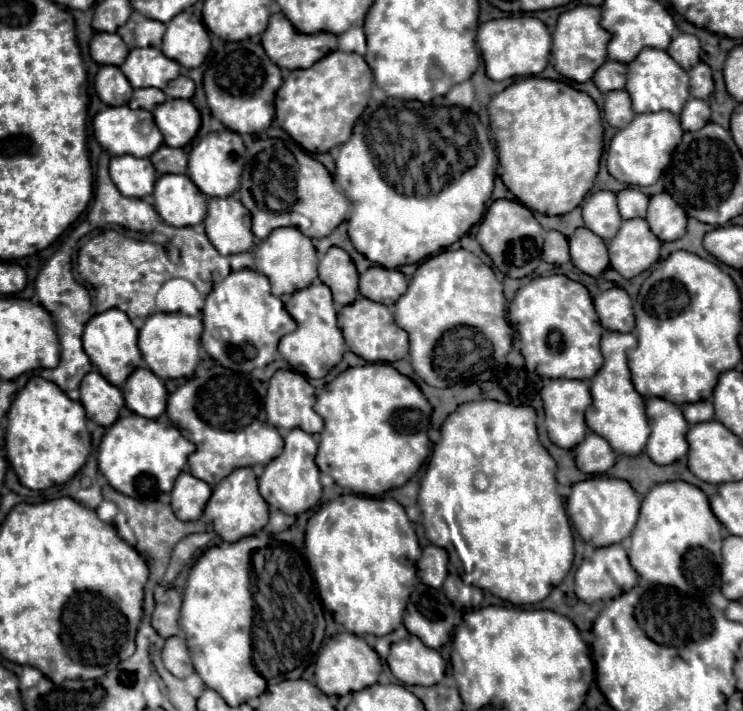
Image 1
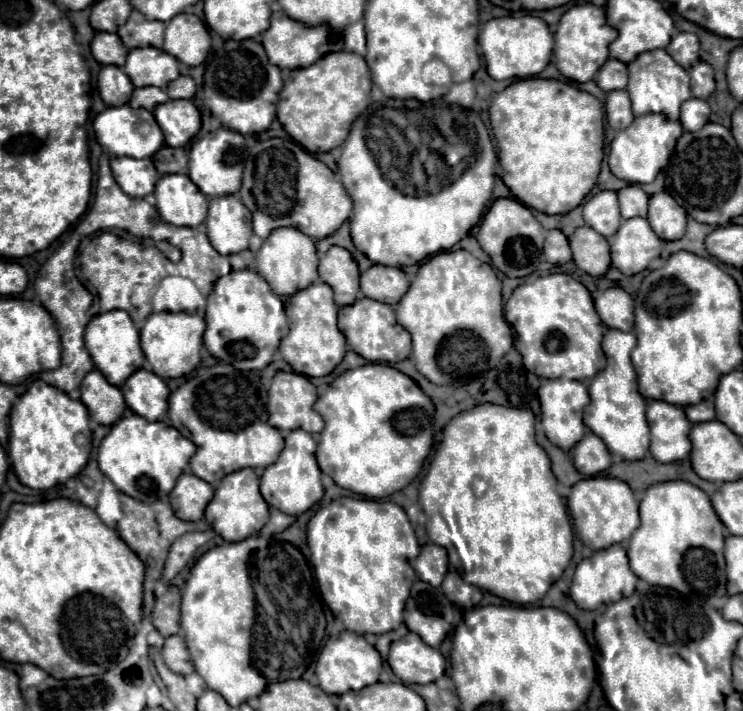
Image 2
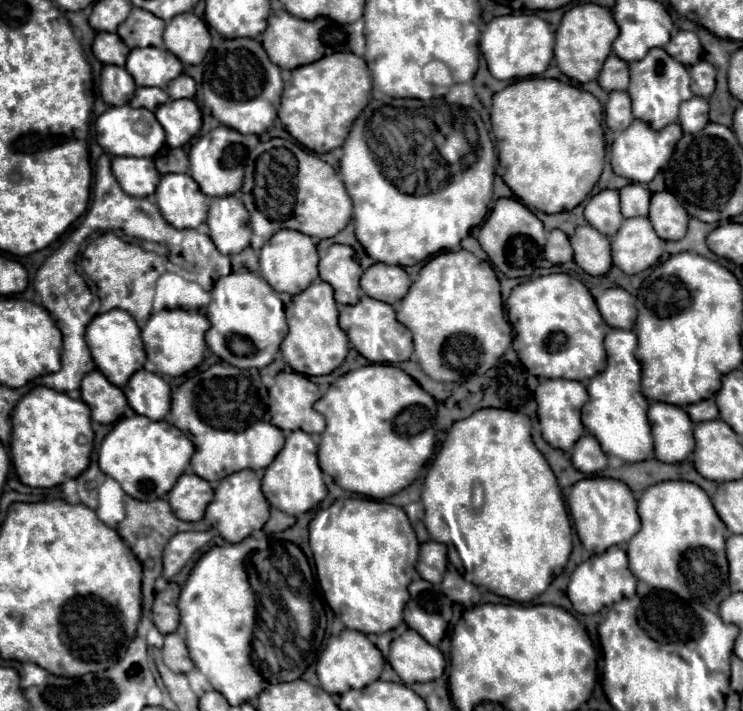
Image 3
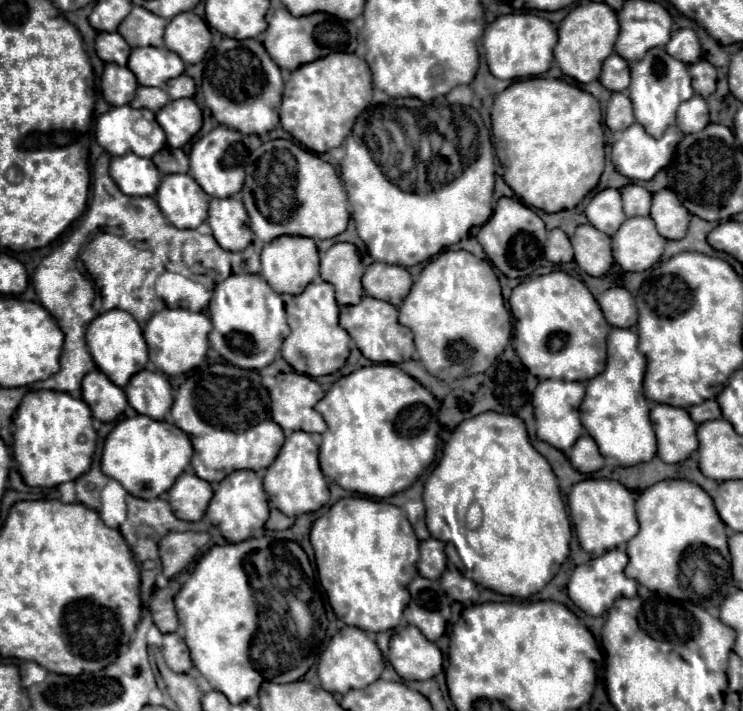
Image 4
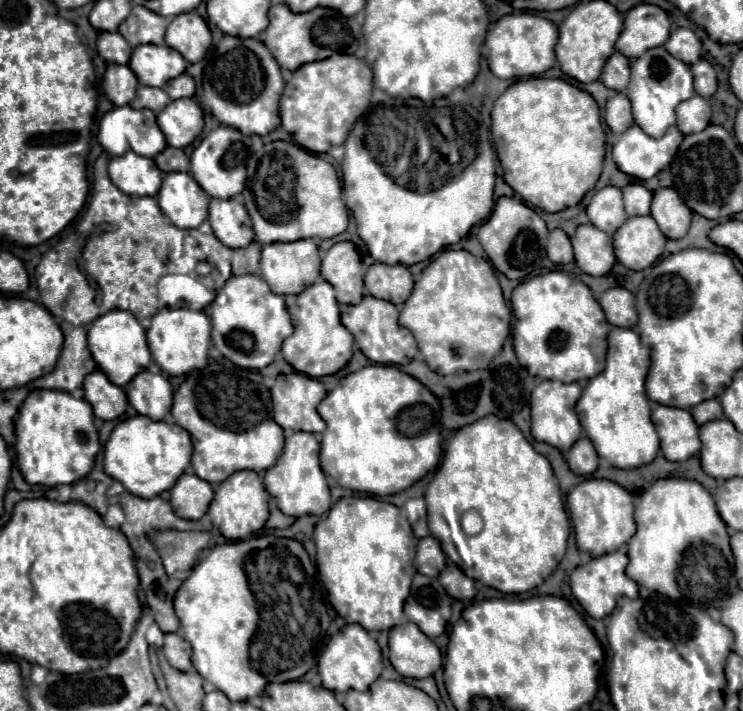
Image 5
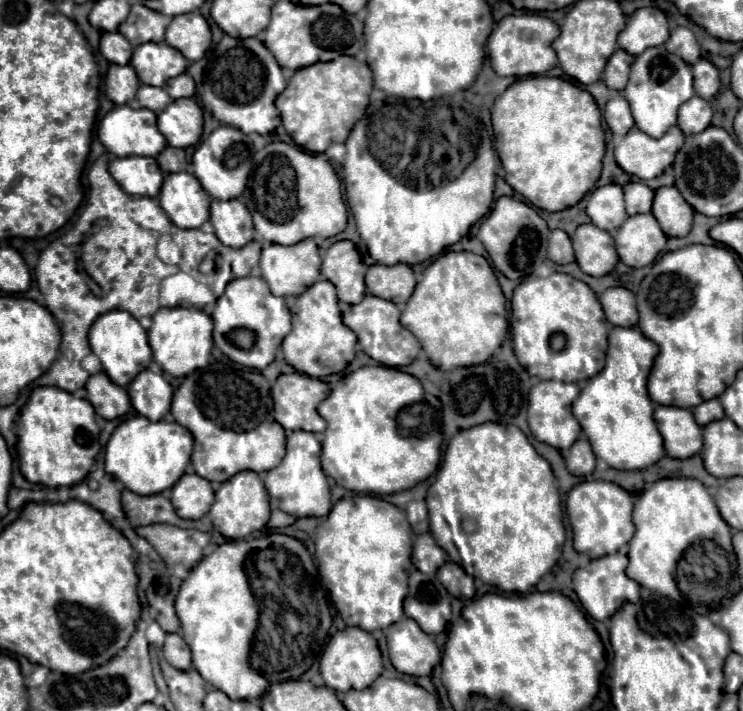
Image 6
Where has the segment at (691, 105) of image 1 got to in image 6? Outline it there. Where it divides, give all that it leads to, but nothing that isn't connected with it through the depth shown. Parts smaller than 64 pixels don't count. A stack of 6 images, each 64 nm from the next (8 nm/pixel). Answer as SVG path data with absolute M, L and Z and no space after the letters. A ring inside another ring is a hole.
M692 96L678 108L678 126L686 136L702 132L704 128L710 126L710 120L712 120L710 102L700 96Z

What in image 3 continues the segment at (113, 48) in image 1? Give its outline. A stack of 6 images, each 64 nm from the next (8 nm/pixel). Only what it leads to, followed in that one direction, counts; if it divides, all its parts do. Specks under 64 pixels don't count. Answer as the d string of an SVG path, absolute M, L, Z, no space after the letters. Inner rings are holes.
M98 32L96 38L94 38L94 44L92 44L92 52L94 52L94 56L96 56L102 64L124 66L130 48L120 40L118 34Z

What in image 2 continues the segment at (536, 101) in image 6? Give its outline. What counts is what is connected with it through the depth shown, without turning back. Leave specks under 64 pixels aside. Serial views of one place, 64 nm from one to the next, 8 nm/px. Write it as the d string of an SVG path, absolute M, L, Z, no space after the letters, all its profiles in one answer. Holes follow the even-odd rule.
M516 80L494 96L490 106L490 124L498 142L498 158L504 170L502 180L524 206L544 214L566 214L594 188L604 156L604 112L602 104L592 94L560 80Z

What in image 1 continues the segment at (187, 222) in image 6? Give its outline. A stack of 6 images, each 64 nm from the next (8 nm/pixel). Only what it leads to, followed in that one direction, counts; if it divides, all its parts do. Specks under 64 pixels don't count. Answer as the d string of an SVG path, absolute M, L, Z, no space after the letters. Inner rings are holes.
M184 174L161 175L154 184L154 208L170 226L196 226L206 216L206 196Z

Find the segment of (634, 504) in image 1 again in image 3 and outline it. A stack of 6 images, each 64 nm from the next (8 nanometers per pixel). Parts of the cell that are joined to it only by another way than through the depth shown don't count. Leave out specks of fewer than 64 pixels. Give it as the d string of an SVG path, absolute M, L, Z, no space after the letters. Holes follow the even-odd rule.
M594 476L594 478L584 478L576 482L568 496L568 508L580 542L584 544L586 550L594 554L600 554L610 546L628 542L640 530L636 500L624 482L614 478Z

